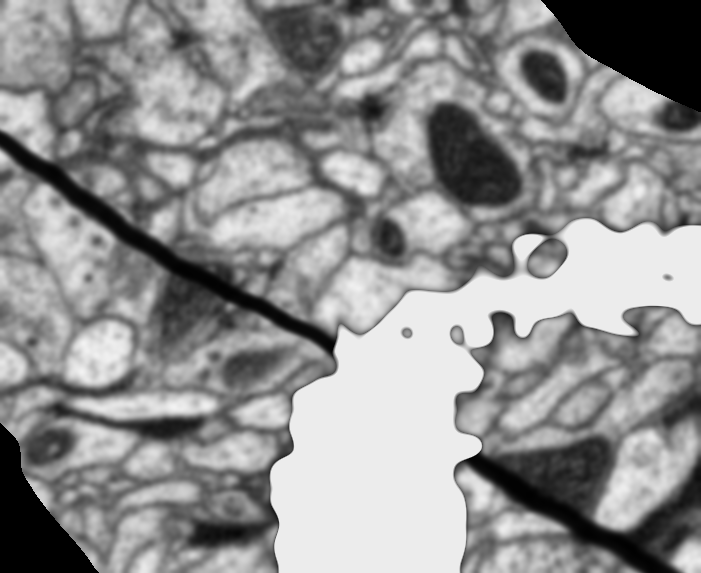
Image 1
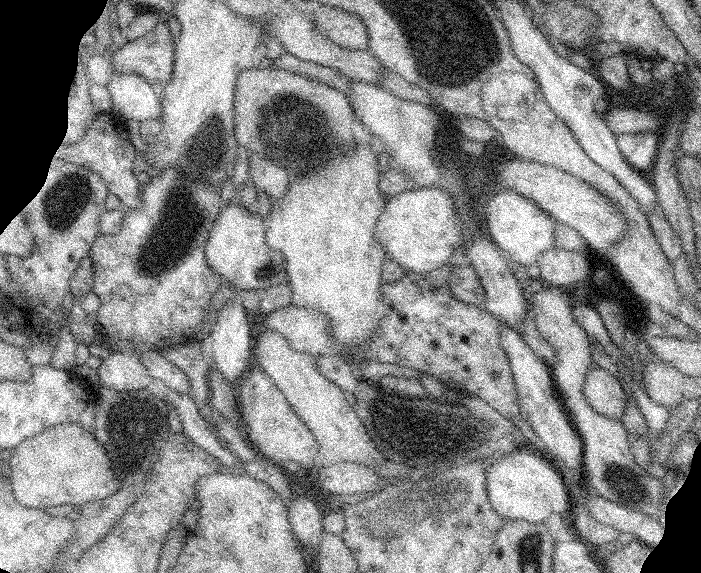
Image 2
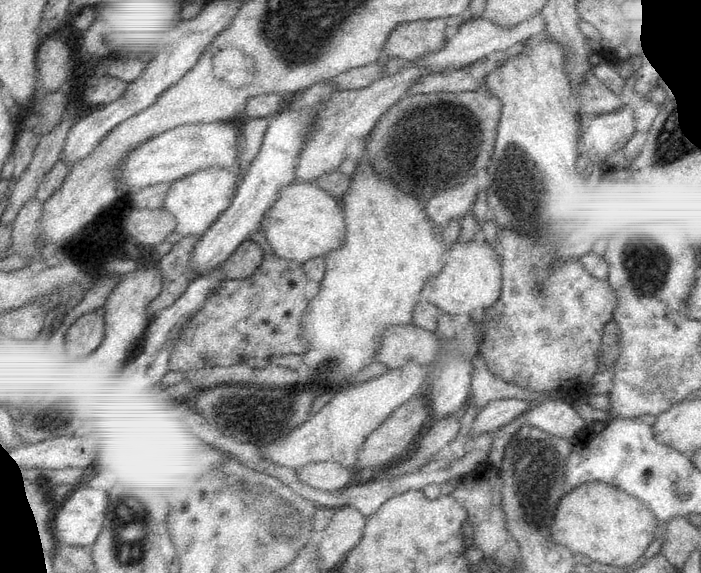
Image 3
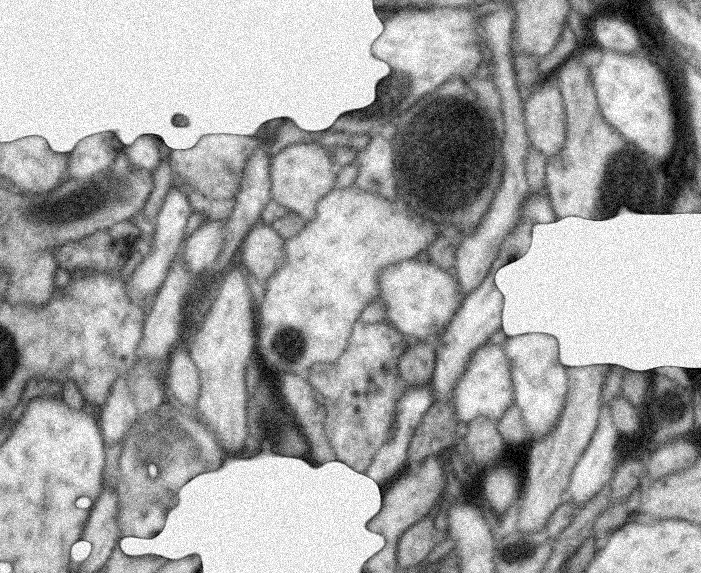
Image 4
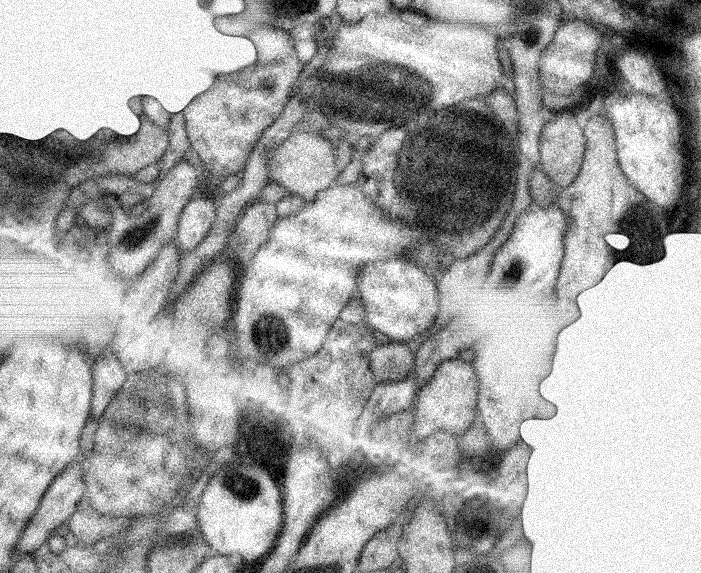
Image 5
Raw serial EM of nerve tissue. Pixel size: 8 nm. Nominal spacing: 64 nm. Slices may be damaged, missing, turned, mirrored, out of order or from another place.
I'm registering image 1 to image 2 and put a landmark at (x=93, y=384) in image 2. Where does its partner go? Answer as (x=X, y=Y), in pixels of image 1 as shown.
(x=365, y=20)

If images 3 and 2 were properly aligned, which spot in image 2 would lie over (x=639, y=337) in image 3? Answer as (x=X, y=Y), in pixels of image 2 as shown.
(x=57, y=277)

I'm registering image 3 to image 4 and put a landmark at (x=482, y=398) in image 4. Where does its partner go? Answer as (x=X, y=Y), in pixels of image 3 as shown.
(x=193, y=213)

